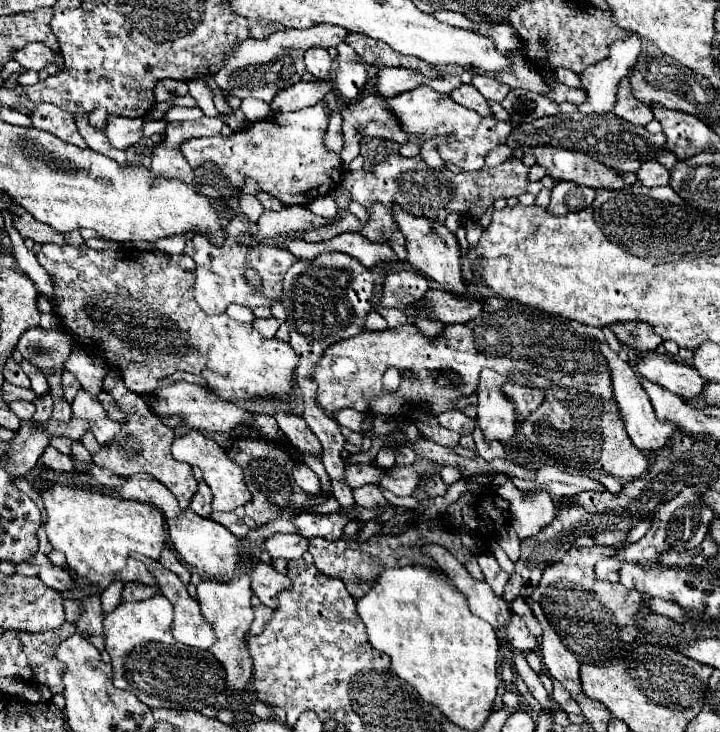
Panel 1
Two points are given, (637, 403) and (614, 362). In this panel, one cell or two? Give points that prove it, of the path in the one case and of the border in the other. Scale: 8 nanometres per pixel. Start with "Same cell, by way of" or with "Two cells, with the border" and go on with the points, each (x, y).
Same cell, by way of (623, 385)

